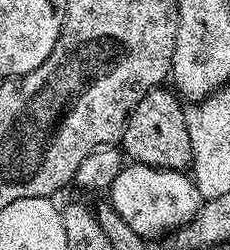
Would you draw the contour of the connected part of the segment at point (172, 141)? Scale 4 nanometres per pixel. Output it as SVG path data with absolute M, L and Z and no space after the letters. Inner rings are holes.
M173 90L149 91L126 118L120 140L125 158L149 167L159 167L169 171L186 171L194 162L192 141L186 128L186 112L187 108L183 100Z

